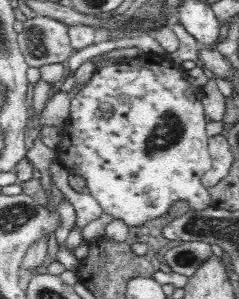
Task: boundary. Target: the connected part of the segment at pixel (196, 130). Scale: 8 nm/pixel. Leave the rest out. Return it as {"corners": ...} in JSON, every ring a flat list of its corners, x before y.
{"corners":[[136,57,121,58,112,64,96,70,91,76,88,84,82,86,80,91,72,98,71,112,68,122,61,127,62,140,55,148,58,161,71,173,84,177,90,190,90,194,98,201,104,214,110,214,116,220,122,220,128,227,142,226,144,222,158,218,168,212,168,208,176,200,185,200,189,208,193,210,204,210,211,206,211,196,208,189,201,182,204,173,212,166,213,160,209,153,209,137,206,135,205,109,202,103,201,90,188,82,187,73,168,57,162,57,160,68,154,64,140,64]]}

